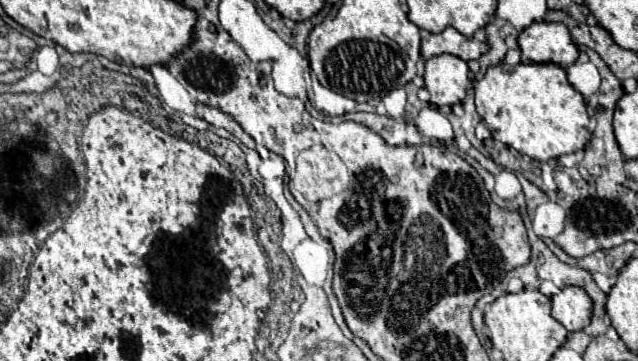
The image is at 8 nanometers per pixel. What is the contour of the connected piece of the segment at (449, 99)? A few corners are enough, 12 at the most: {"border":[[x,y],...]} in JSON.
{"border":[[432,56],[424,72],[430,104],[462,102],[470,82],[458,56]]}

